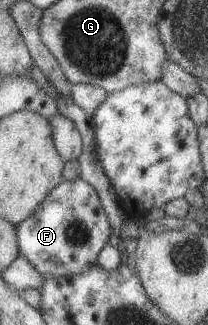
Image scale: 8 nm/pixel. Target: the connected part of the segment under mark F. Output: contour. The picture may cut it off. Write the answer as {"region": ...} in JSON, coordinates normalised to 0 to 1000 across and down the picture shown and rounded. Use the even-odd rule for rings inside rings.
{"region":[[[394,545],[303,554],[202,618],[183,646],[82,695],[96,785],[216,858],[351,852],[466,809],[471,778],[538,714],[466,585]]]}

